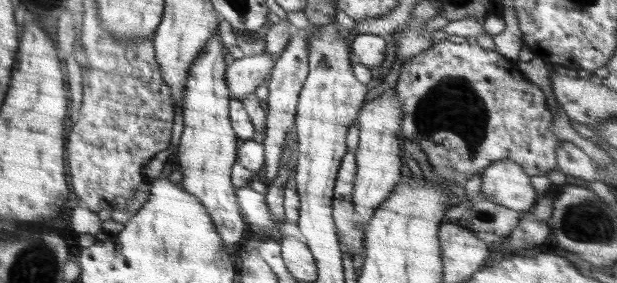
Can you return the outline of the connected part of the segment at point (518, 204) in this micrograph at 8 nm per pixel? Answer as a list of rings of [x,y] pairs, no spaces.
[[[511,159],[498,160],[481,172],[483,185],[477,199],[483,198],[512,208],[521,214],[528,211],[538,196],[524,168]]]

